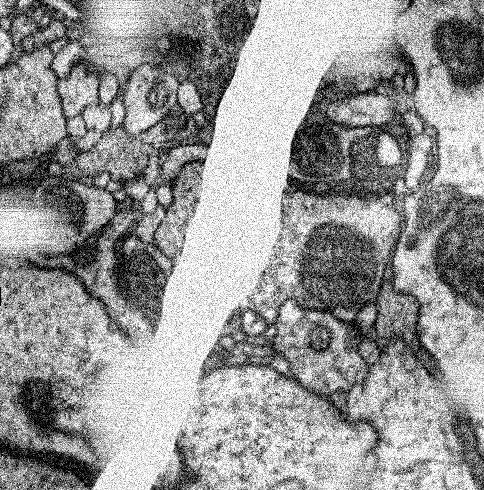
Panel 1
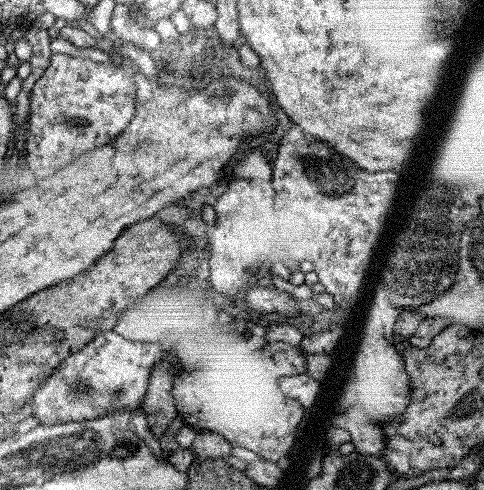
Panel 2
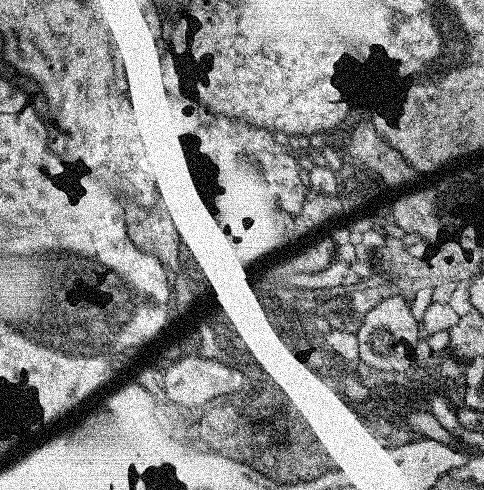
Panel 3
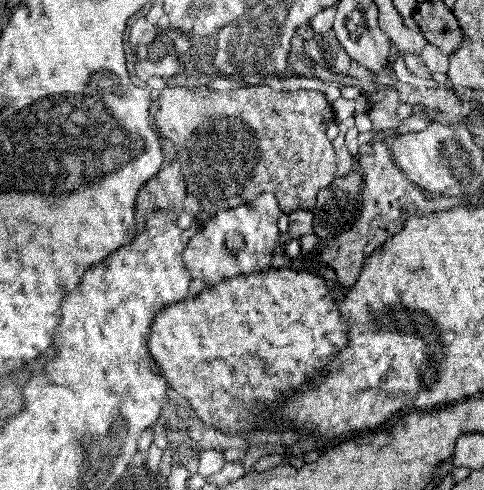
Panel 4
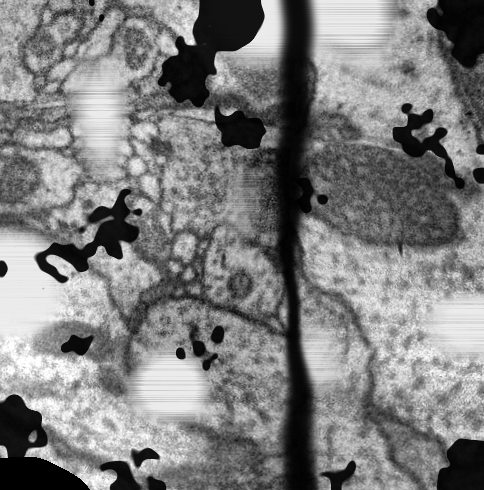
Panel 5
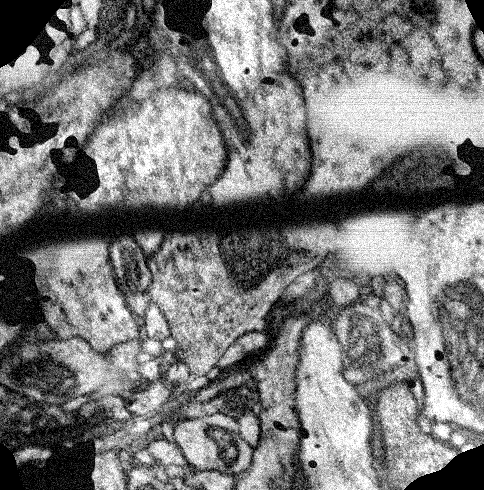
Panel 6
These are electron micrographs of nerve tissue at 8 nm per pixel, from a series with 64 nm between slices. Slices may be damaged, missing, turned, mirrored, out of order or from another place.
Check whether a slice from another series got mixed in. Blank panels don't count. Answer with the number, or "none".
2

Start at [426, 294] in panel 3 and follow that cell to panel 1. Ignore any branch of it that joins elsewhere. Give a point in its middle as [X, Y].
[117, 111]

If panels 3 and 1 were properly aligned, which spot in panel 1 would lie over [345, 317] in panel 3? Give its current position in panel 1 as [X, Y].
[177, 118]

